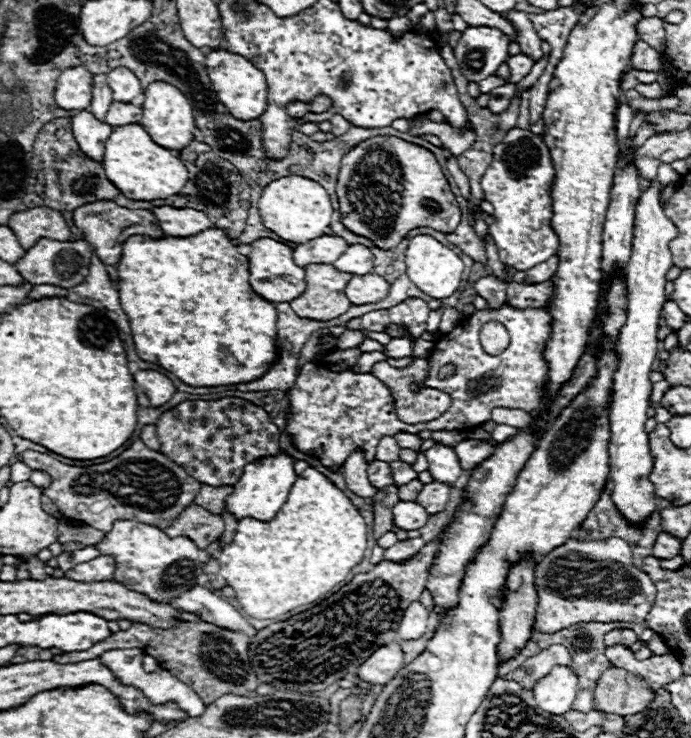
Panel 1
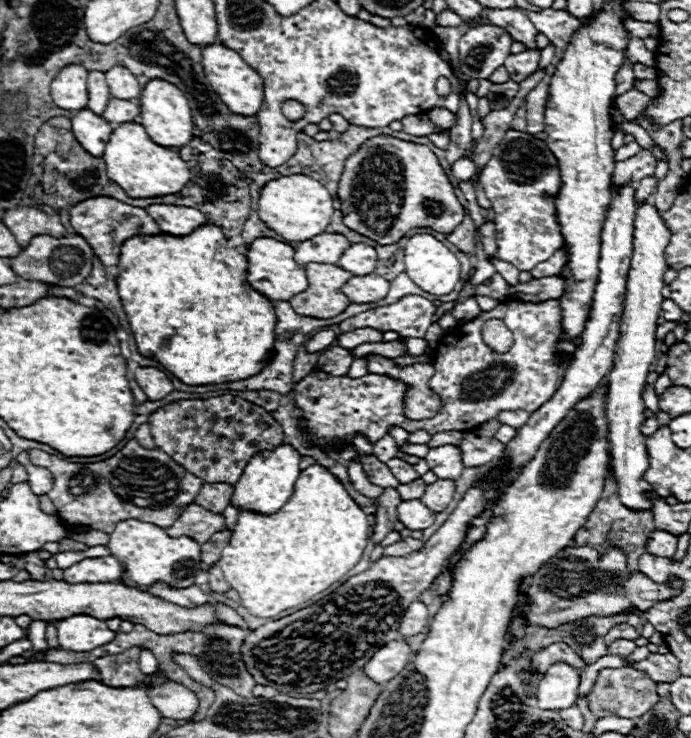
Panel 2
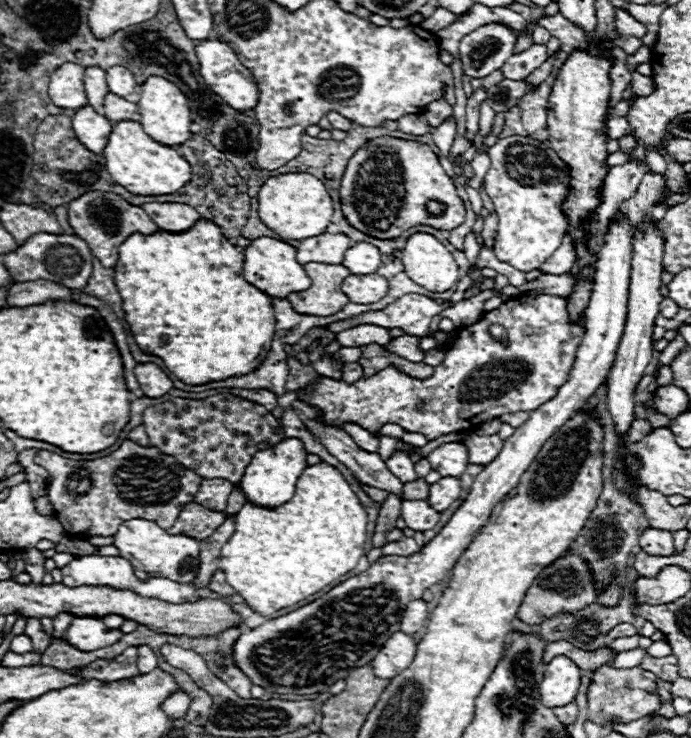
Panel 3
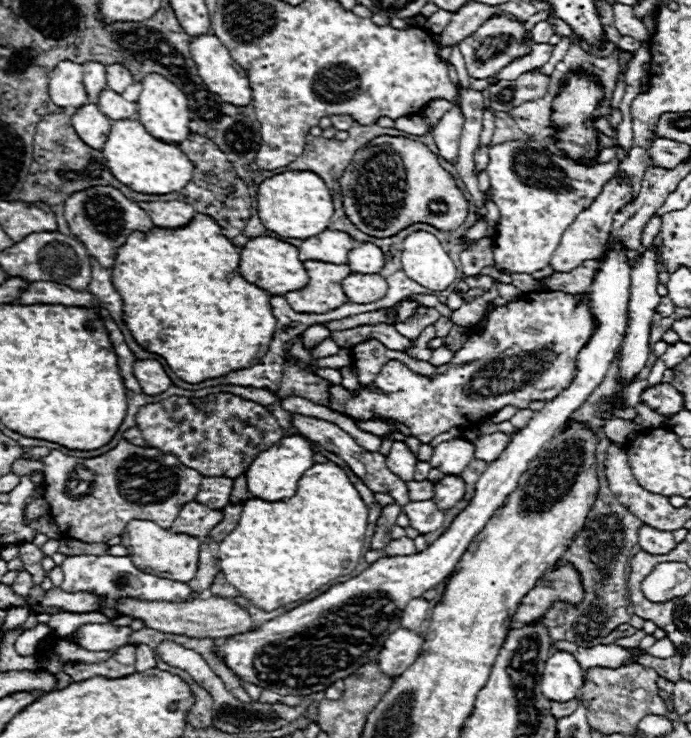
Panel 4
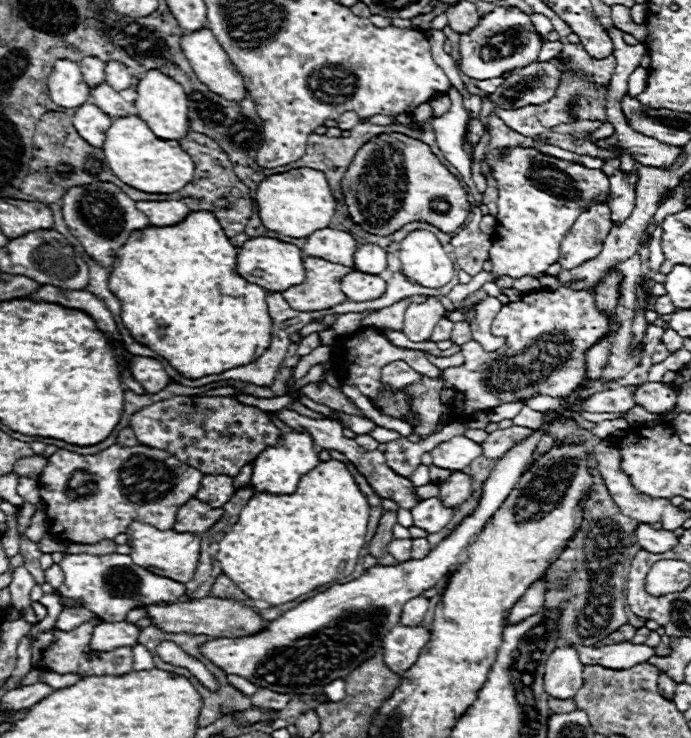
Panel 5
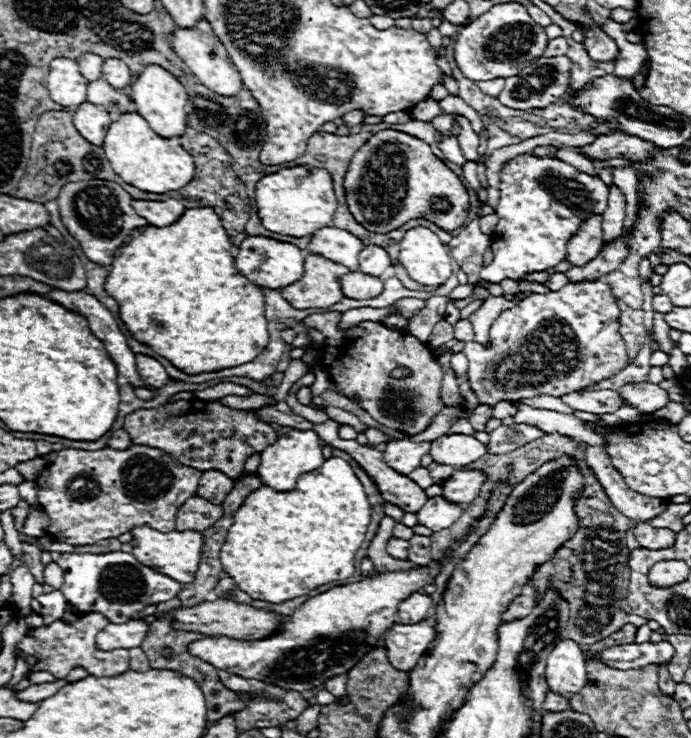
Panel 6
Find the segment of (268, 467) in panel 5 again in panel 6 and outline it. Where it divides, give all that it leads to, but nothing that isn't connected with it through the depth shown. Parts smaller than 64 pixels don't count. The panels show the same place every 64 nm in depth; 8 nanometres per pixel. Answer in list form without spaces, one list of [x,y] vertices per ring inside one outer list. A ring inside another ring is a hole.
[[[290,430],[288,434],[278,436],[278,440],[260,454],[260,466],[256,474],[258,478],[262,478],[264,486],[284,492],[284,490],[294,490],[300,474],[316,470],[318,466],[322,466],[322,462],[324,458],[322,458],[322,446],[318,442],[318,434],[314,430]]]

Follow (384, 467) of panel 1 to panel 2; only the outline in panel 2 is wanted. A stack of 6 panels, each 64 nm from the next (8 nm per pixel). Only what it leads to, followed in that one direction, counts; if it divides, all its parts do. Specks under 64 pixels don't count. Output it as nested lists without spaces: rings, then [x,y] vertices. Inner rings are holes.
[[[364,456],[364,458],[360,458],[360,462],[372,484],[376,484],[380,488],[396,488],[400,484],[394,478],[394,474],[390,472],[390,468],[384,462],[380,462],[376,456]]]

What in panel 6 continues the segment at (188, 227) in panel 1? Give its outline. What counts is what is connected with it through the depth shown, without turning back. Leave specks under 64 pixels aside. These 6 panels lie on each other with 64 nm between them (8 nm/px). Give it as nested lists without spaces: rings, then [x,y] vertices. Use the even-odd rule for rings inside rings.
[[[134,200],[134,210],[148,220],[152,226],[170,226],[174,224],[182,214],[184,206],[178,200],[164,200],[164,202],[152,202],[152,200]]]

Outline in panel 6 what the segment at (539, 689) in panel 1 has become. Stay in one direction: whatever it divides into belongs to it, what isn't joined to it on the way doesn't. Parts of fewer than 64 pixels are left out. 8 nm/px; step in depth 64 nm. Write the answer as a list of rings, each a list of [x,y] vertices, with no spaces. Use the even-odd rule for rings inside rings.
[[[562,640],[548,656],[546,684],[550,692],[568,696],[586,686],[586,660],[582,650],[572,640]]]

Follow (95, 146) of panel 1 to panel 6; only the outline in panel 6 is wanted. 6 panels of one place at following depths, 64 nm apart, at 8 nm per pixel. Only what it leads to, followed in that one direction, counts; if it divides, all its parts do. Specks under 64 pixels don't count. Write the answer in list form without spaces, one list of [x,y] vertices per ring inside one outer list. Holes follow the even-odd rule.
[[[84,102],[74,112],[74,126],[76,126],[76,130],[94,146],[102,146],[104,134],[106,134],[110,124],[112,124],[112,118],[110,118],[110,114],[102,106]]]

